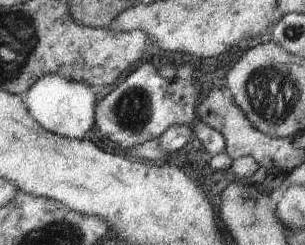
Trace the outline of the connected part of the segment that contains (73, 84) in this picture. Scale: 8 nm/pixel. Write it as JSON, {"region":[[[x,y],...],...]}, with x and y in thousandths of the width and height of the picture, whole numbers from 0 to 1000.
{"region":[[[144,306],[98,355],[98,371],[72,380],[72,404],[85,404],[98,469],[134,506],[138,522],[223,567],[266,571],[311,502],[318,412],[295,351],[262,331],[223,331],[197,306]]]}

